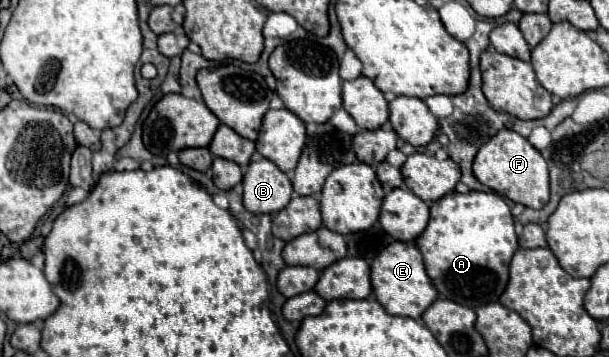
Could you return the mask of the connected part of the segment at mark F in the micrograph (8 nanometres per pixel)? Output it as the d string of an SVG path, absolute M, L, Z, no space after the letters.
M503 129L495 137L491 137L479 149L479 153L475 155L473 173L489 189L497 191L499 195L505 195L507 199L511 199L515 203L525 205L525 207L543 209L543 205L549 201L549 169L547 169L547 161L517 131Z

